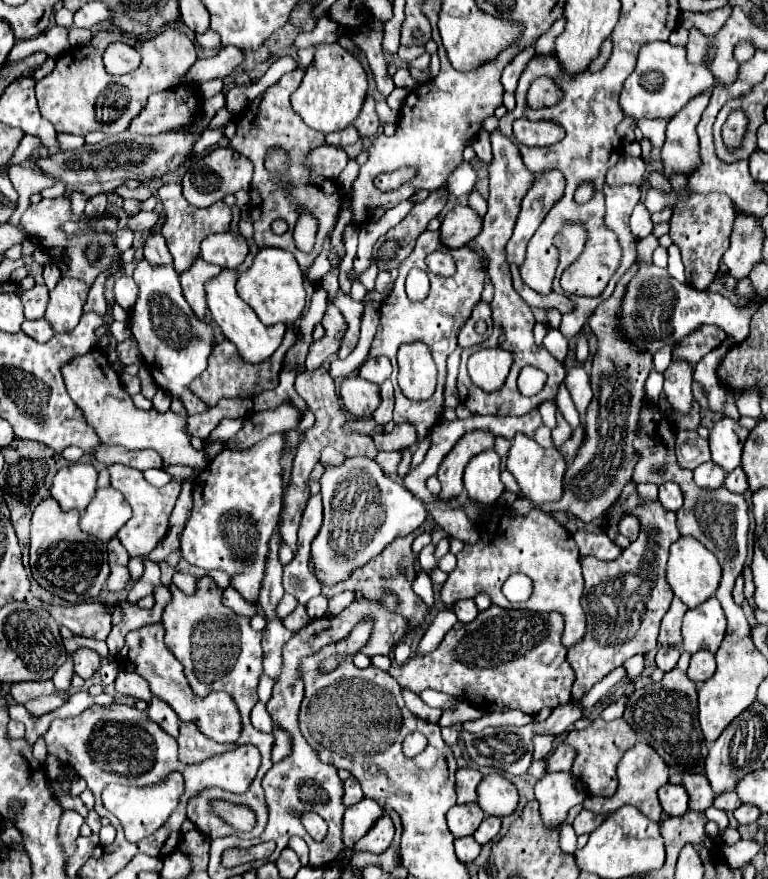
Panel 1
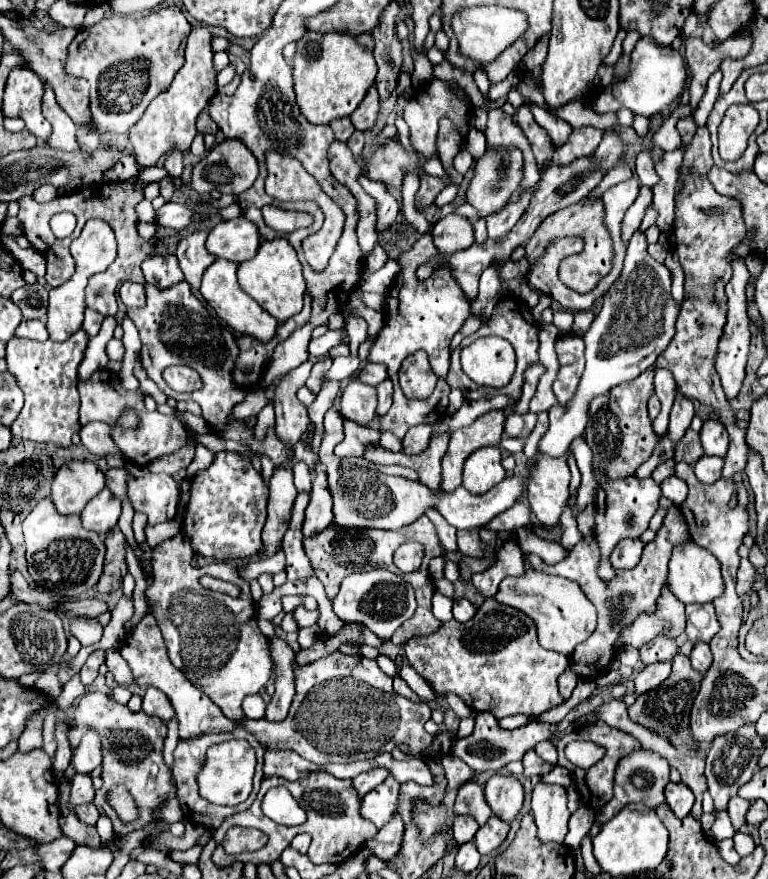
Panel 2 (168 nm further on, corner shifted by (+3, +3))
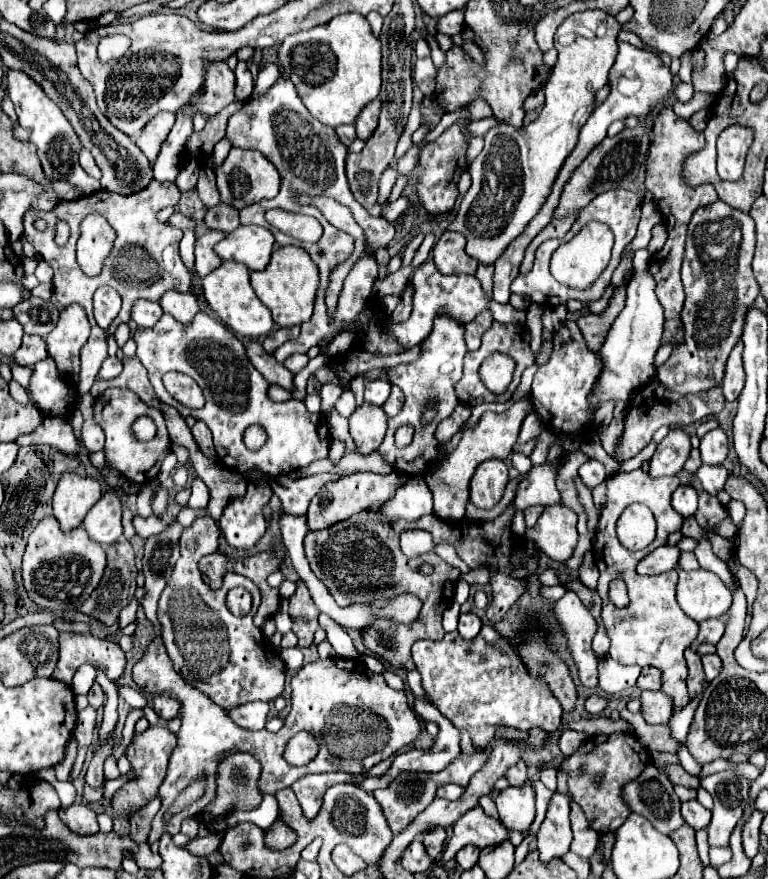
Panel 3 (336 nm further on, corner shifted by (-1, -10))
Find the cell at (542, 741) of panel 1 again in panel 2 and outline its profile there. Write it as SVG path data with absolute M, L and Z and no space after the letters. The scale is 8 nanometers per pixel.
M541 741L541 743L537 743L537 745L535 745L535 751L537 751L537 755L539 755L545 763L557 765L557 751L555 751L555 747L551 745L551 741Z

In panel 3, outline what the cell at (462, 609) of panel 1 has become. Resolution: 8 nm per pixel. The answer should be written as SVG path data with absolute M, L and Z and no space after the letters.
M467 612L467 614L461 614L461 618L459 618L459 634L461 634L461 638L465 638L465 640L473 640L477 634L479 634L479 630L481 630L481 618L475 614L475 612Z

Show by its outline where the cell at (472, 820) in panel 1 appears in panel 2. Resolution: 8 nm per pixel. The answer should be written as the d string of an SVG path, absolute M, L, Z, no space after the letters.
M465 815L465 817L455 817L455 819L453 819L453 839L455 839L455 843L459 845L459 843L469 843L469 841L473 841L477 829L479 829L479 825L475 823L473 817L469 817L469 815Z

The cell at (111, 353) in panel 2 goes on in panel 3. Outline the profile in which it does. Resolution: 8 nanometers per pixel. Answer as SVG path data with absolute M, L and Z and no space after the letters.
M109 356L105 362L103 362L103 368L99 370L99 376L101 378L115 378L119 376L119 372L123 370L123 362L117 358L117 356Z

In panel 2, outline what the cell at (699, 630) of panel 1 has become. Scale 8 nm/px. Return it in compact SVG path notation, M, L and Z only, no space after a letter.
M713 603L703 605L687 605L687 627L685 635L691 643L705 641L709 643L711 637L719 631L719 621L715 617Z

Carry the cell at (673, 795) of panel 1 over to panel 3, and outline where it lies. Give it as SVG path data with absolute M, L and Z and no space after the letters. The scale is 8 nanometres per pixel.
M697 800L681 802L681 814L683 814L685 824L695 828L695 830L705 828L709 824L709 820L711 820L711 812L707 808L703 808Z

